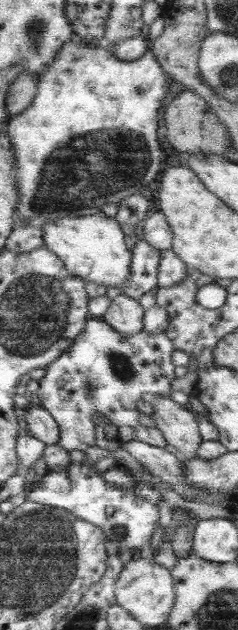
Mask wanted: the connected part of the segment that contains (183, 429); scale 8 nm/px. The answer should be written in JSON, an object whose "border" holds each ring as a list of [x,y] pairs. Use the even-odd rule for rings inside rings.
{"border":[[[160,397],[151,415],[155,423],[185,459],[200,457],[200,449],[206,440],[202,435],[196,412],[189,411],[171,398]]]}

